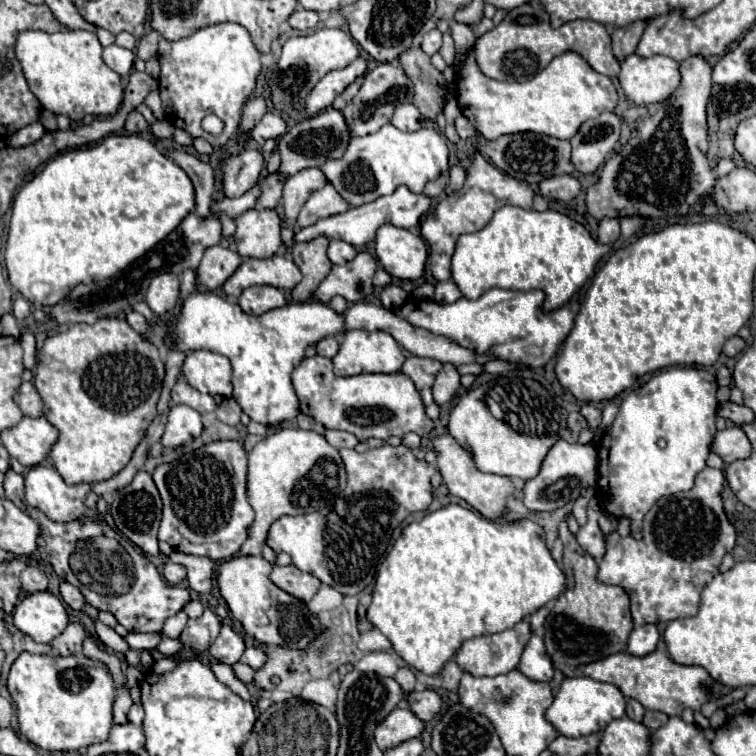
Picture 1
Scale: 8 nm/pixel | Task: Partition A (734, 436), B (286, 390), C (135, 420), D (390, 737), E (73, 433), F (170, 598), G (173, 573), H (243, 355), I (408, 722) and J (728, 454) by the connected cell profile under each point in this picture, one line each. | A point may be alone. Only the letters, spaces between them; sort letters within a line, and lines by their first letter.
A J
B H
C E
D I
F
G

